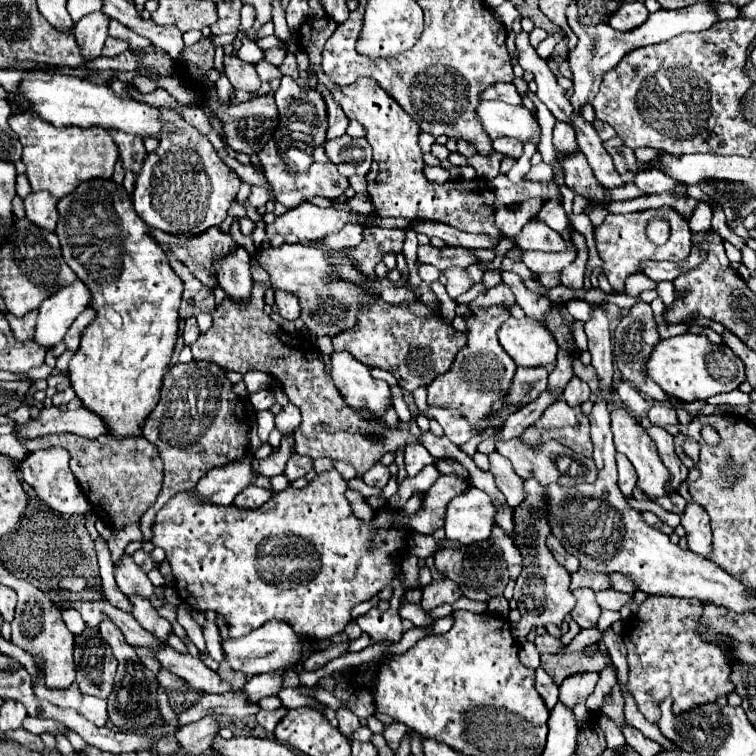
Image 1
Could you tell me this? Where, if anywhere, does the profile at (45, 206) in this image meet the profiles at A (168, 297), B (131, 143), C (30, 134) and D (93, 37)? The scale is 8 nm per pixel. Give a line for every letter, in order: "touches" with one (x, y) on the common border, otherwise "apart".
A: touches (57, 215)
B: apart
C: touches (48, 192)
D: apart

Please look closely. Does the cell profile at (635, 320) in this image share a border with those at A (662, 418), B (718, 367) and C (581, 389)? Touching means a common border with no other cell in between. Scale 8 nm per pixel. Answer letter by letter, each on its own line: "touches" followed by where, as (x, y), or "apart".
A: touches (660, 402)
B: touches (648, 373)
C: apart

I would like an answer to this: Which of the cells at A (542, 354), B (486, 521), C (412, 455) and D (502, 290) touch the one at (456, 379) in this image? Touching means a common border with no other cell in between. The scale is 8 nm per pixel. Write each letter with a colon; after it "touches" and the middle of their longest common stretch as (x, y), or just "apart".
A: touches (501, 344)
B: apart
C: apart
D: touches (492, 305)

